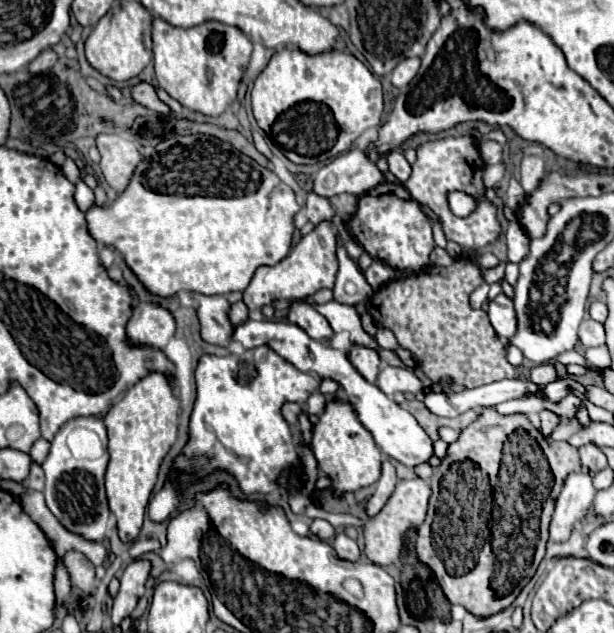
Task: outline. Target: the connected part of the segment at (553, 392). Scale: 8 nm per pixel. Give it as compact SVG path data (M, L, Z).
M558 378L556 382L552 382L552 384L546 386L544 394L546 394L552 402L560 402L560 400L568 394L568 388L574 388L574 390L578 390L578 392L584 392L584 388L582 388L578 382L570 380L570 378Z

